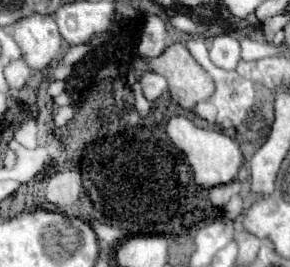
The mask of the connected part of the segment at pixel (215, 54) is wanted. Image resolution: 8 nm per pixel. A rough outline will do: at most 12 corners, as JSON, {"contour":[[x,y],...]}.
{"contour":[[217,35],[209,49],[221,69],[235,69],[241,59],[239,41]]}

